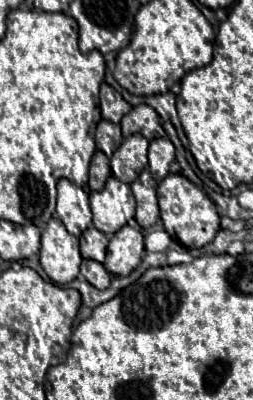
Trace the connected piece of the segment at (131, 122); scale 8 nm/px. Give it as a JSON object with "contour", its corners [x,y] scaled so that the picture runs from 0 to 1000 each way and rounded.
{"contour":[[[549,260],[502,290],[486,290],[478,325],[486,325],[494,345],[518,340],[518,335],[534,335],[534,330],[565,335],[581,350],[660,340],[652,325],[644,325],[644,315],[636,315],[628,285],[597,265],[581,265],[581,260]]]}

